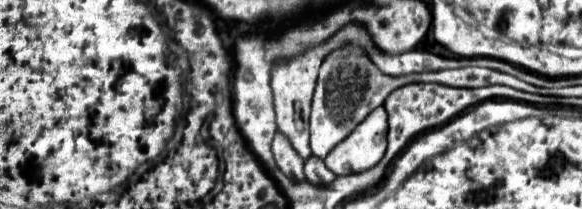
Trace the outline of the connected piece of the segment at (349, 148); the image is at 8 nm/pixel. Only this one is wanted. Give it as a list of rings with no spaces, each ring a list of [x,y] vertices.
[[[377,108],[377,112],[371,112],[365,118],[365,124],[345,140],[345,144],[337,144],[333,152],[325,158],[325,166],[335,176],[345,176],[349,172],[365,172],[381,162],[387,140],[387,122],[385,122],[385,110]]]

